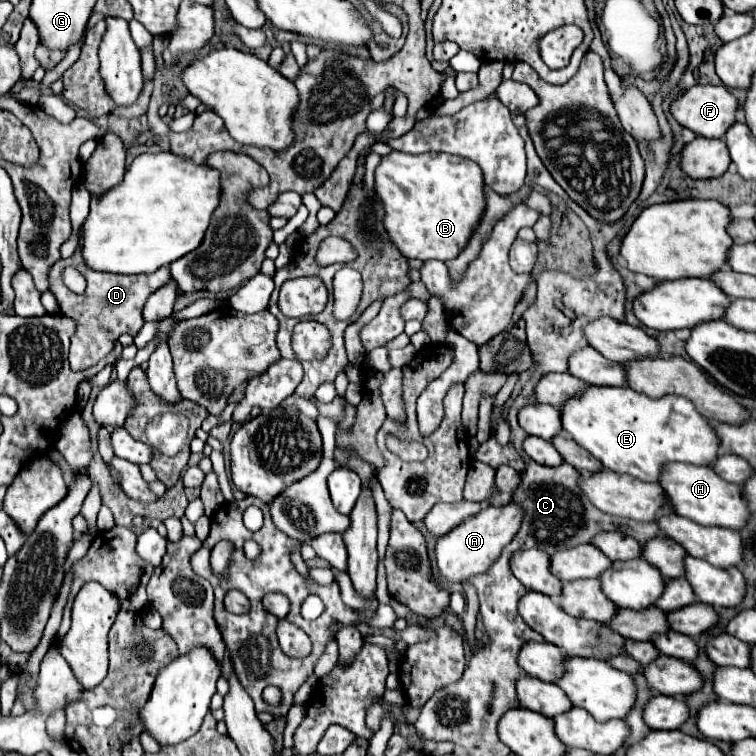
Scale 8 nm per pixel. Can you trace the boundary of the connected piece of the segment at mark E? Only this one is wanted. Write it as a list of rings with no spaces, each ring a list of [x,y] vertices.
[[[588,385],[586,391],[562,403],[560,415],[562,429],[606,469],[628,473],[642,481],[658,481],[660,469],[668,461],[710,465],[718,457],[718,437],[710,421],[694,409],[690,399],[680,395],[654,399],[636,393],[628,385]]]

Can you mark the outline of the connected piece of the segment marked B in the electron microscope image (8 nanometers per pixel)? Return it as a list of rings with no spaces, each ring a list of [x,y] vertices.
[[[392,151],[376,167],[376,197],[382,201],[382,225],[404,257],[454,259],[468,243],[472,227],[482,217],[482,171],[468,159],[450,153],[410,155]]]

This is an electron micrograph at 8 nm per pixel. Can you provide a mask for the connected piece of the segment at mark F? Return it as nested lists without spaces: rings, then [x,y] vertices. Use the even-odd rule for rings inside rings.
[[[694,85],[694,87],[678,93],[678,97],[670,105],[670,113],[682,127],[688,127],[690,131],[694,131],[700,137],[722,139],[722,135],[726,133],[726,127],[730,127],[730,123],[734,123],[736,107],[738,107],[738,101],[726,87]]]

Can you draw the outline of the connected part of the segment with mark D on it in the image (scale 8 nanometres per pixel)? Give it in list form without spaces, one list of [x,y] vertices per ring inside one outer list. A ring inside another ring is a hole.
[[[78,251],[70,259],[60,259],[52,265],[48,273],[50,281],[50,291],[54,293],[62,315],[72,319],[76,323],[76,333],[72,335],[72,345],[70,345],[70,367],[74,371],[82,371],[98,363],[102,357],[106,357],[112,349],[112,341],[118,339],[122,333],[130,333],[136,337],[136,333],[144,325],[142,317],[142,307],[148,299],[150,293],[154,293],[158,287],[162,287],[166,281],[170,281],[170,269],[162,267],[150,275],[106,275],[98,271],[90,271],[88,267],[82,267],[82,257]],[[64,267],[76,267],[88,281],[88,287],[82,295],[72,293],[64,283],[62,283],[62,269]]]

